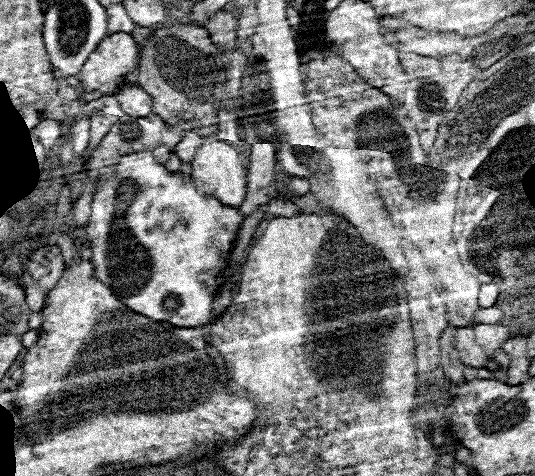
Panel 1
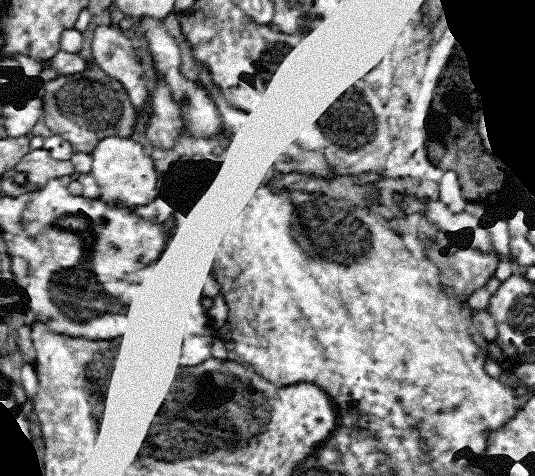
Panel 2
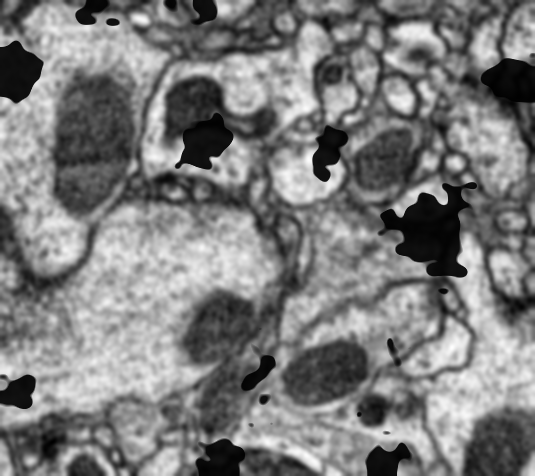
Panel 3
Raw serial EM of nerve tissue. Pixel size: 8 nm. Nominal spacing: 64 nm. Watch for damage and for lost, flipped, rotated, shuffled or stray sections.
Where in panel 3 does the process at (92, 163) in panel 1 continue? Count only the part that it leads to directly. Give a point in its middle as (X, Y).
(340, 95)

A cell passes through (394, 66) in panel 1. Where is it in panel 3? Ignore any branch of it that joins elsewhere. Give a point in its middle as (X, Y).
(451, 350)

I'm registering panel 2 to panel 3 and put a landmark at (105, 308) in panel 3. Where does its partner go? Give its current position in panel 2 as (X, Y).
(352, 343)

